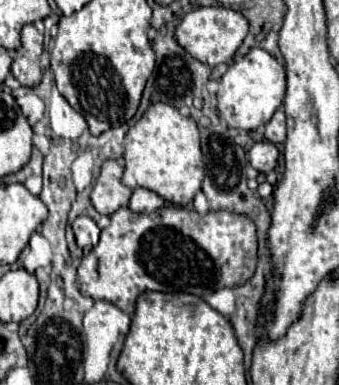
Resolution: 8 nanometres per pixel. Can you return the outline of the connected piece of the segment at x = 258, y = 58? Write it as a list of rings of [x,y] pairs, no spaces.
[[[255,47],[249,49],[249,53],[243,59],[235,61],[221,77],[217,91],[217,109],[219,117],[225,119],[229,127],[253,131],[271,119],[271,115],[281,105],[284,97],[285,67],[279,65],[275,57],[267,51]]]

